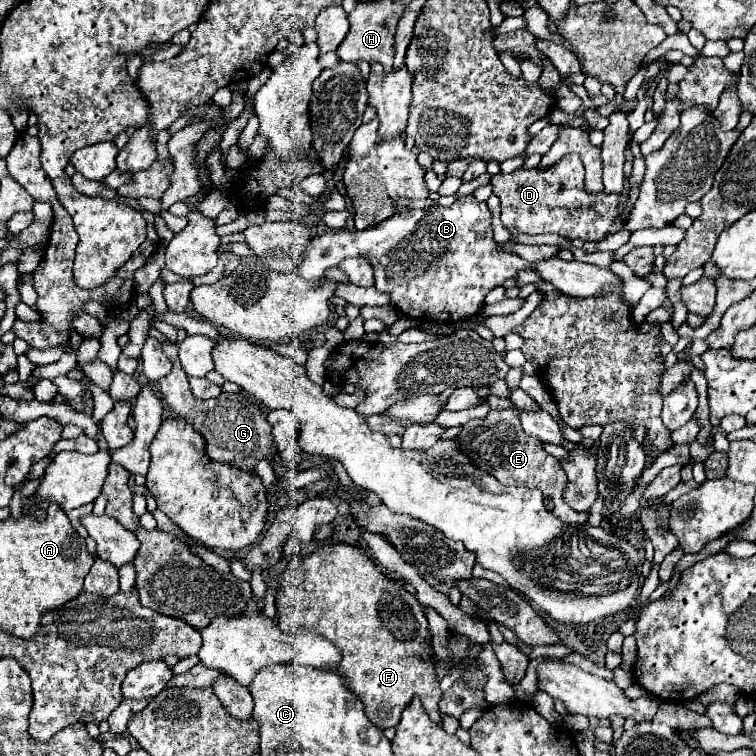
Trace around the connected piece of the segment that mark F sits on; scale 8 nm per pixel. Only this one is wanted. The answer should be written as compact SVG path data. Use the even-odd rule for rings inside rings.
M332 545L318 549L308 557L294 556L280 575L276 609L278 626L282 631L296 633L298 629L306 629L326 637L340 649L342 661L338 663L338 671L348 679L348 687L362 699L366 717L380 729L396 727L402 709L408 707L414 695L420 697L428 717L436 721L436 725L442 725L438 711L438 699L442 691L440 679L436 677L436 663L428 645L430 629L424 607L412 593L404 591L402 581L382 573L356 547Z

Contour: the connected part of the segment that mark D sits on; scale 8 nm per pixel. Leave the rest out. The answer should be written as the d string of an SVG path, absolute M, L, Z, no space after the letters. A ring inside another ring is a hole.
M564 157L554 165L552 169L538 171L538 169L518 169L514 173L498 173L490 179L494 195L500 197L500 219L502 225L508 231L518 231L518 233L528 233L528 235L538 235L538 233L558 233L566 239L584 239L584 241L594 241L594 239L604 239L608 233L618 231L622 225L616 223L620 213L626 209L628 201L620 205L620 195L606 195L606 193L584 193L584 167L580 165L580 157Z

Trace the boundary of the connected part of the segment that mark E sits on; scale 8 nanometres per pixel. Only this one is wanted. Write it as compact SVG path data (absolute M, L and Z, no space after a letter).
M516 405L496 411L490 409L490 413L484 419L472 419L466 425L460 427L458 437L454 437L460 451L486 473L494 475L502 485L526 485L536 487L544 493L544 499L554 503L552 513L568 523L568 525L584 525L588 519L588 513L578 513L570 509L570 505L564 501L564 489L568 485L568 477L560 465L558 459L548 455L544 451L544 443L536 437L530 437L524 433L520 425L520 409Z

